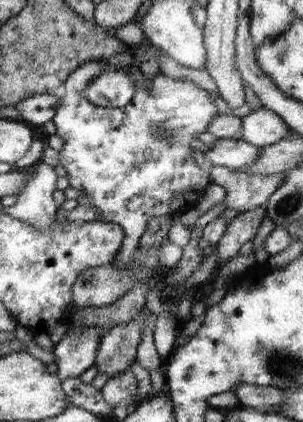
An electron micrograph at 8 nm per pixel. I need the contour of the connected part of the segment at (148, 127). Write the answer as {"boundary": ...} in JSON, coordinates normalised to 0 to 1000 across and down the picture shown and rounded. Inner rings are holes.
{"boundary":[[[314,142],[290,145],[224,178],[198,209],[198,246],[185,251],[188,263],[172,289],[185,299],[182,318],[211,332],[211,346],[195,355],[195,389],[224,408],[231,445],[274,455],[244,474],[257,486],[310,486],[337,512],[327,524],[373,526],[409,545],[406,583],[373,623],[403,628],[422,623],[462,588],[459,571],[502,514],[525,514],[551,528],[564,514],[647,488],[680,441],[700,436],[677,389],[657,372],[663,351],[650,353],[637,336],[686,308],[686,291],[723,265],[693,218],[660,209],[627,187],[574,187],[528,168],[485,194],[452,152],[436,156],[429,171],[436,192],[449,197],[449,223],[436,242],[389,256],[300,251],[290,232],[277,232],[277,206],[290,201],[290,192],[317,187],[323,175],[350,164],[350,154],[356,152]]]}

